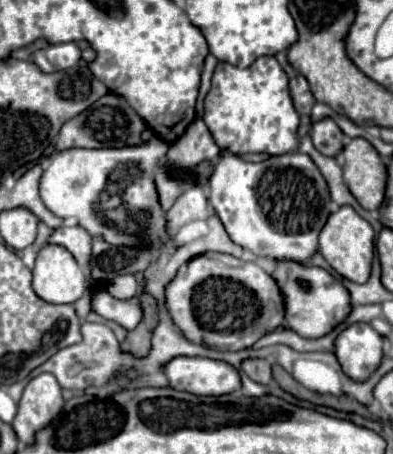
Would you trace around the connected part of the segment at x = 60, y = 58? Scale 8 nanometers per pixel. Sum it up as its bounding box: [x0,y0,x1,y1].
[32,43,80,73]

